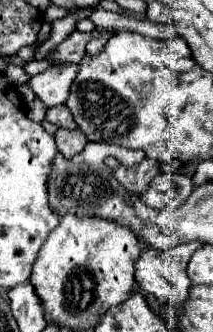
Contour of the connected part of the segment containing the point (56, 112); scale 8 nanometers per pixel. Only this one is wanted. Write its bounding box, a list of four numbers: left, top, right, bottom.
[47,105,77,129]

